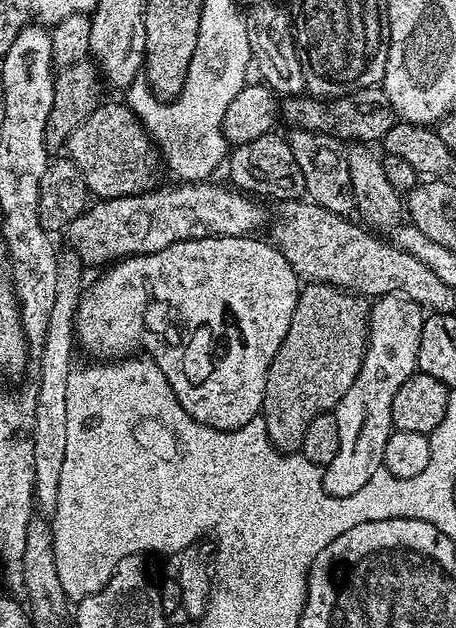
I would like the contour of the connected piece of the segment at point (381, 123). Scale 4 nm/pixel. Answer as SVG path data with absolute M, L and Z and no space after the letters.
M380 85L359 88L342 98L329 101L312 96L289 96L280 103L279 114L284 121L286 118L290 122L290 127L298 130L323 130L342 140L353 138L349 140L356 140L361 144L380 143L399 121L391 100L387 100Z

